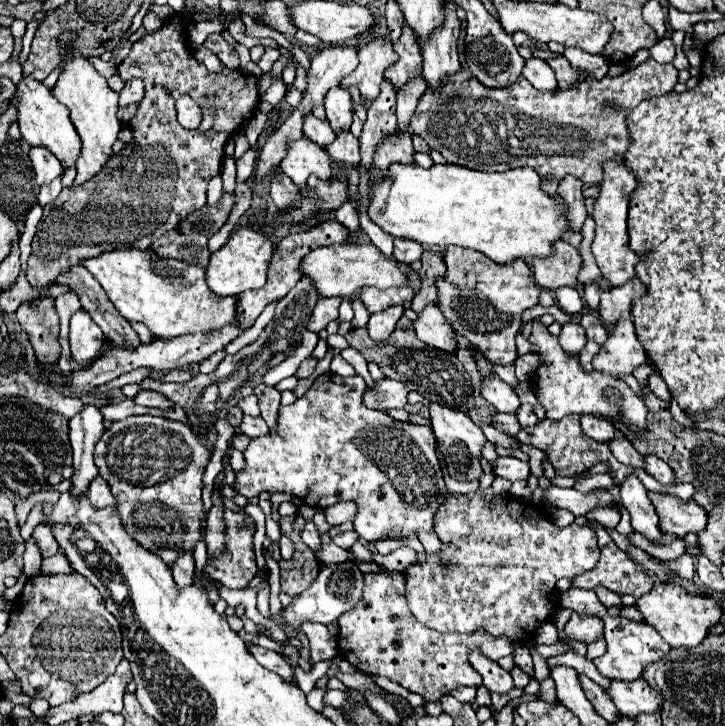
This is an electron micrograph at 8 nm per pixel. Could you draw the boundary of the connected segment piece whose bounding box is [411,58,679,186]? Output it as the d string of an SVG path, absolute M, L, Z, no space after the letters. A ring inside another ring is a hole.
M649 58L643 64L629 68L621 76L603 76L601 80L579 82L569 90L541 92L535 90L525 78L517 80L513 88L487 88L469 72L469 68L461 68L455 76L445 78L443 92L439 96L431 96L429 90L423 94L413 114L411 130L425 142L429 142L433 150L439 150L447 162L465 168L505 172L511 168L529 166L541 178L551 174L561 180L565 174L573 174L583 180L583 184L601 184L603 164L609 160L623 162L629 148L625 116L639 102L671 92L677 84L677 74L679 72L673 64L659 64Z

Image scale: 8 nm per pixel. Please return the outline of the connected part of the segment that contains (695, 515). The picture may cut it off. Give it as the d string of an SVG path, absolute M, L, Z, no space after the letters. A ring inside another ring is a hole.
M649 494L657 514L659 526L663 532L673 534L677 538L685 538L687 534L699 534L705 530L707 516L705 510L695 502L681 502L663 494Z

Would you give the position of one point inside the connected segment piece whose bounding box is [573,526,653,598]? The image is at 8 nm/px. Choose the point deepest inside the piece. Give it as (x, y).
(615, 571)

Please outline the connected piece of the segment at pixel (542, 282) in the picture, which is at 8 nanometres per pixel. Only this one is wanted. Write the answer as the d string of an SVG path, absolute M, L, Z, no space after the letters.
M559 240L551 258L533 260L533 276L541 288L559 290L563 286L577 286L577 274L581 266L581 254L569 242Z

